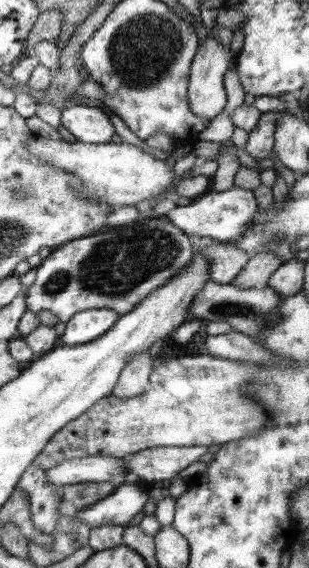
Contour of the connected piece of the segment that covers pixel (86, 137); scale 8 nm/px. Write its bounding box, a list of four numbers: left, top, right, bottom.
[61,104,115,145]

